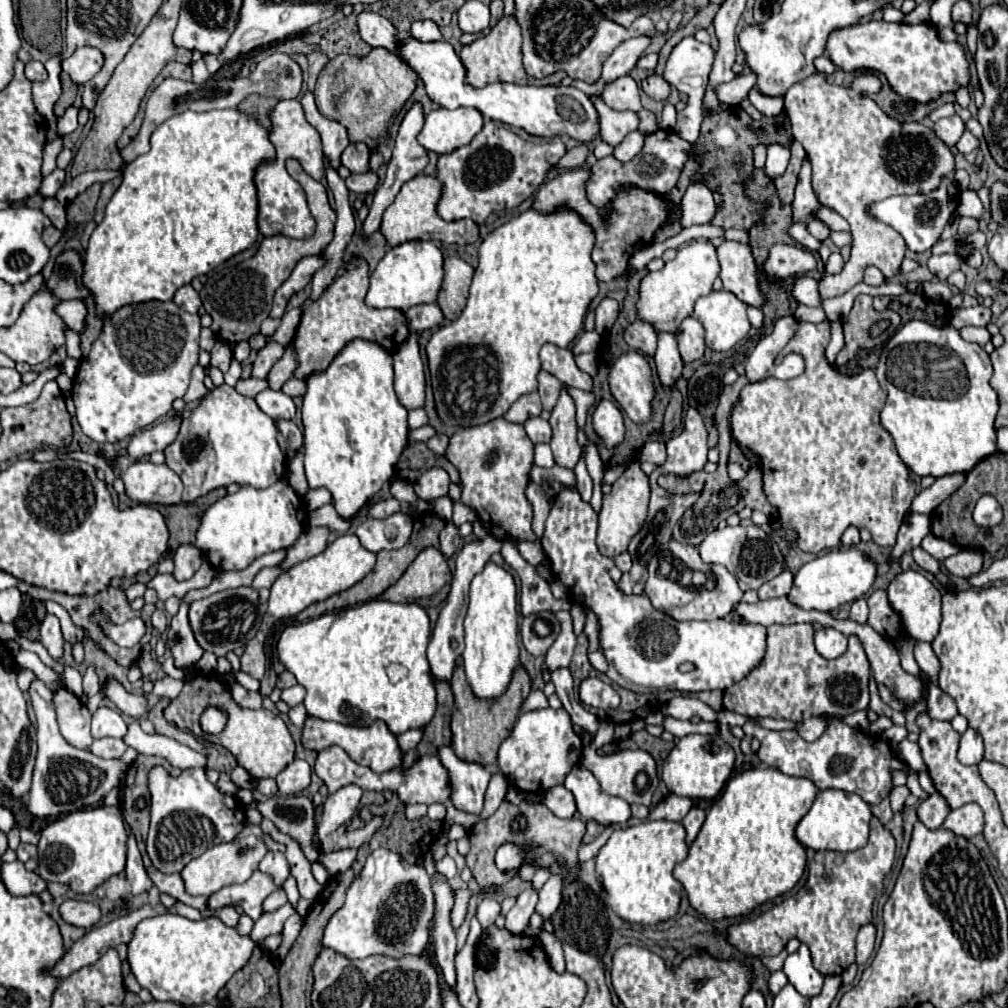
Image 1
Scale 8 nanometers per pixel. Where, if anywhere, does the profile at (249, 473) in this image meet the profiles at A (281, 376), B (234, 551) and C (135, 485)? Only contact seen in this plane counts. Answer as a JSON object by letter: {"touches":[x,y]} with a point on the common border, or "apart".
{"A":"apart","B":{"touches":[263,488]},"C":{"touches":[179,478]}}

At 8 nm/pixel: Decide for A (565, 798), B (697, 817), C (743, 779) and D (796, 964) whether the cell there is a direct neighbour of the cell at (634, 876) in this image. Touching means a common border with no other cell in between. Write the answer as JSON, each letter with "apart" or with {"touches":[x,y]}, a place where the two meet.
{"A":"apart","B":{"touches":[685,833]},"C":{"touches":[673,869]},"D":"apart"}

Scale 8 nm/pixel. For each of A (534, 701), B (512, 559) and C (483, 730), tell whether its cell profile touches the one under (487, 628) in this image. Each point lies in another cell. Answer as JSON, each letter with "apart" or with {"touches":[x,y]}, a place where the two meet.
{"A":"apart","B":{"touches":[518,606]},"C":{"touches":[471,687]}}

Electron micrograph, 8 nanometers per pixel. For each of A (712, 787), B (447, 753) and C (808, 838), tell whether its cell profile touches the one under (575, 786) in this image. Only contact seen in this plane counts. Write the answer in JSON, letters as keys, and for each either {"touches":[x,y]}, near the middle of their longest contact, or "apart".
{"A":"apart","B":"apart","C":"apart"}

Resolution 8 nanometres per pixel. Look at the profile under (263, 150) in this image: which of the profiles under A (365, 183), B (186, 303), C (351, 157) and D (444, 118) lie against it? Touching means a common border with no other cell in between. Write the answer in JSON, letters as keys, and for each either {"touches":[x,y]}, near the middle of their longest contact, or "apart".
{"A":"apart","B":{"touches":[179,288]},"C":"apart","D":"apart"}

